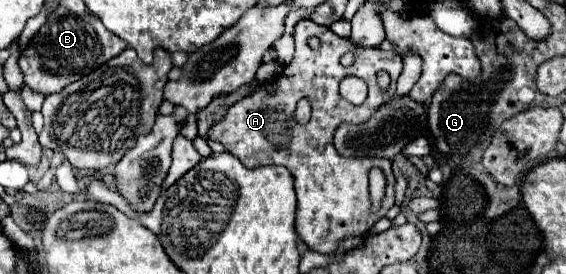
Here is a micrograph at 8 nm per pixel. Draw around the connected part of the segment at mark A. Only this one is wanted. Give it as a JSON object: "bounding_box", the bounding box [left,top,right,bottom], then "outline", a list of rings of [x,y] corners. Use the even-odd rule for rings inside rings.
{"bounding_box":[207,19,401,253],"outline":[[[303,19],[295,25],[295,55],[291,63],[283,65],[281,73],[273,79],[277,91],[267,93],[265,89],[257,89],[241,101],[227,107],[227,113],[221,121],[213,123],[207,131],[207,137],[219,141],[231,155],[239,157],[239,161],[247,167],[259,165],[283,165],[295,177],[297,191],[297,219],[295,229],[297,235],[305,241],[305,245],[319,253],[331,253],[339,245],[341,239],[349,235],[363,235],[369,231],[395,203],[395,177],[391,171],[389,159],[375,157],[343,157],[333,147],[333,133],[339,123],[365,123],[385,101],[393,99],[397,77],[401,73],[401,55],[393,51],[383,51],[379,47],[351,47],[351,41],[335,35],[329,27],[321,27],[311,19]],[[307,37],[321,37],[321,49],[311,51],[307,47]],[[345,53],[355,55],[355,63],[351,67],[343,67],[339,63]],[[377,71],[387,71],[391,75],[391,85],[387,91],[379,91],[377,87]],[[345,75],[355,75],[369,85],[369,97],[361,105],[351,105],[339,95],[339,81]],[[309,97],[313,113],[309,123],[301,125],[295,119],[297,101]],[[371,167],[381,167],[387,175],[387,187],[391,191],[385,193],[383,205],[377,213],[371,213],[369,203],[369,181],[367,173]]]}

